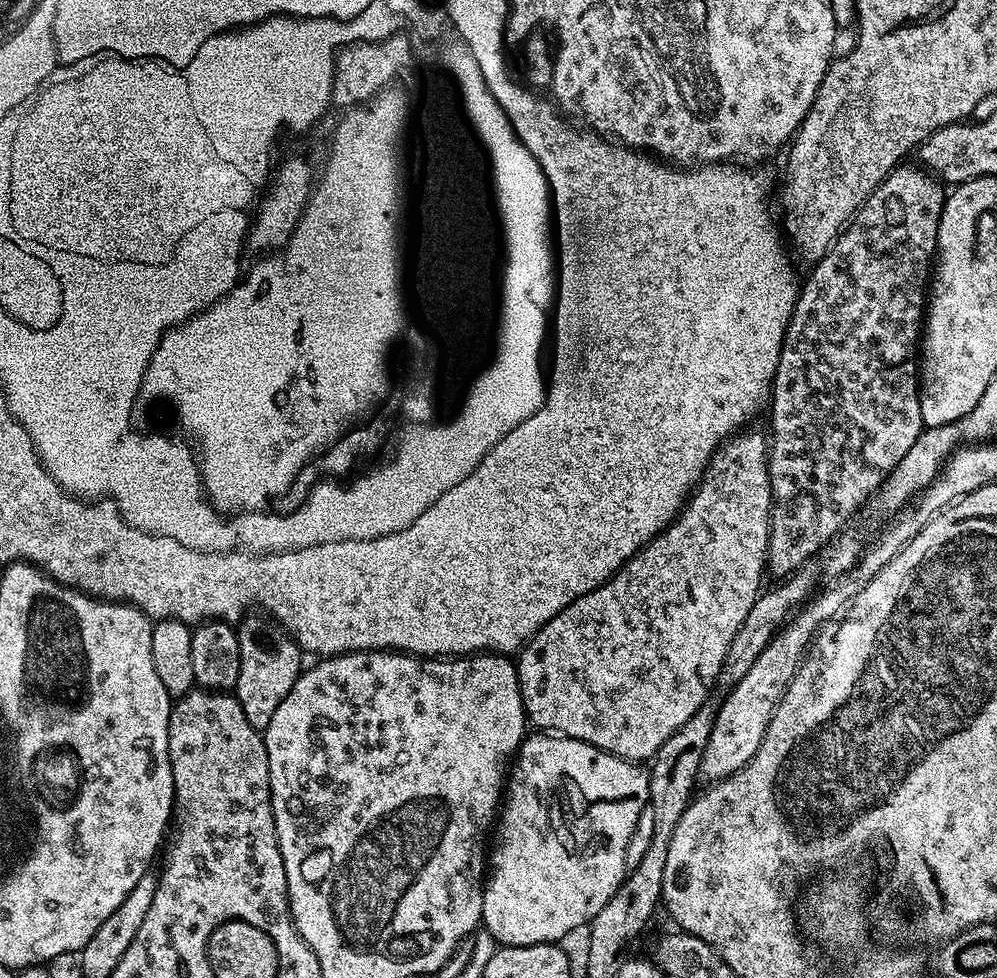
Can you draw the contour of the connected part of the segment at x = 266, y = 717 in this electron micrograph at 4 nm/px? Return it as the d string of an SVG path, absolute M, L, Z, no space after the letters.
M240 624L237 625L236 631L239 640L240 672L234 695L250 726L262 732L268 728L274 712L278 710L282 699L293 688L302 671L302 650L286 632L280 636L272 636L268 628L260 632L260 628L243 628Z

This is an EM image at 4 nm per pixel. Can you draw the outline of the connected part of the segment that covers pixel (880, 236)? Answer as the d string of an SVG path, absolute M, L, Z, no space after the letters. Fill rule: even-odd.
M900 166L900 167L897 167L897 168L896 168L896 169L895 169L895 171L893 171L893 172L892 172L892 173L891 173L891 174L889 174L889 176L887 176L887 177L886 177L886 179L885 179L885 180L883 180L883 181L882 181L882 183L880 183L880 185L878 185L878 187L876 187L876 188L875 188L875 190L873 190L873 192L872 192L872 195L871 195L871 196L869 196L869 198L868 198L868 200L867 200L867 201L866 201L866 203L864 203L864 204L863 204L863 205L862 205L862 207L861 207L861 208L860 208L860 209L858 209L858 211L857 211L857 212L856 212L856 215L855 215L855 216L853 216L853 217L852 217L852 219L851 219L851 221L850 221L850 223L849 223L849 224L848 224L848 225L847 225L847 227L845 227L845 229L844 229L844 231L843 231L843 232L841 232L841 233L840 233L840 235L839 235L839 236L837 236L837 237L836 237L836 243L835 243L835 244L833 244L833 245L832 245L832 247L831 247L831 248L829 248L829 250L828 250L828 253L826 253L826 254L825 254L825 256L824 256L824 257L822 257L822 258L821 258L821 260L817 260L817 261L815 261L815 264L814 264L814 267L813 267L813 268L816 268L816 269L814 269L814 270L813 270L813 272L812 272L812 273L810 273L810 274L809 274L809 276L808 276L808 285L807 285L807 284L806 284L806 283L805 283L805 284L804 284L804 285L803 285L803 287L801 287L801 290L800 290L800 294L799 294L799 296L797 296L797 297L796 297L796 309L794 309L794 311L793 311L793 312L792 312L792 317L791 317L791 318L790 318L790 322L789 322L789 323L788 323L788 329L787 329L787 330L786 330L786 334L785 334L785 335L784 335L784 341L783 341L783 342L782 342L782 348L781 348L781 350L780 350L780 357L779 357L779 358L778 358L778 370L777 370L777 371L776 371L776 373L775 373L775 374L774 374L774 378L773 378L773 379L772 379L772 387L771 387L771 391L772 391L772 393L771 393L771 396L772 396L772 395L773 395L773 396L772 396L772 400L773 400L773 404L772 404L772 436L771 436L771 432L770 432L770 447L769 447L769 449L768 449L768 473L769 473L769 474L770 474L770 486L771 486L771 487L772 487L772 518L771 518L771 521L770 521L770 523L769 523L769 526L768 526L768 558L767 558L767 561L766 561L766 568L767 568L767 571L768 571L768 572L769 572L769 573L772 573L772 571L774 571L774 570L775 570L775 568L780 568L780 578L784 578L784 568L789 568L789 569L790 569L790 570L791 570L791 571L792 571L792 564L801 564L801 565L803 565L803 564L804 564L804 563L805 563L805 562L808 562L808 561L811 561L811 560L812 560L812 559L813 559L813 557L812 557L812 555L814 555L814 554L815 554L815 552L816 552L816 551L818 551L818 550L819 550L819 548L820 548L820 547L822 547L822 546L823 546L823 544L824 544L824 543L826 543L826 542L827 542L827 540L828 540L828 539L830 539L830 538L831 538L831 536L832 536L832 535L834 535L834 534L835 534L835 532L836 532L836 531L838 531L838 530L839 530L839 528L840 528L840 527L842 527L842 526L843 526L843 524L844 524L844 522L845 522L845 521L846 521L846 520L847 520L847 519L848 519L848 518L849 518L849 517L850 517L850 516L851 516L851 515L852 515L852 514L853 514L853 513L854 513L854 512L855 512L855 511L856 511L856 510L857 510L857 509L858 509L858 508L859 508L859 507L860 507L860 506L861 506L861 505L862 505L862 504L863 504L863 503L864 503L864 502L865 502L865 500L866 500L866 498L867 498L867 496L868 496L868 495L870 495L870 497L871 497L871 496L872 496L872 495L873 495L873 493L875 493L875 492L876 492L876 491L877 491L877 489L879 489L879 487L880 487L880 485L881 485L881 484L882 484L882 482L884 482L884 480L886 480L886 479L887 479L887 476L888 476L888 475L889 475L889 473L891 473L891 472L892 472L892 471L893 471L893 469L895 469L895 468L896 468L896 467L897 467L897 466L898 466L898 462L899 462L899 461L900 461L900 456L905 456L905 455L906 455L906 453L907 453L907 452L908 452L908 451L910 451L910 444L911 444L911 443L912 443L912 441L914 441L914 440L917 440L917 438L919 438L919 436L920 436L920 434L921 434L921 431L922 431L922 425L921 425L921 423L920 423L920 390L919 390L919 387L918 387L918 341L919 341L919 340L920 340L920 339L921 339L921 336L922 336L922 309L923 309L923 308L924 308L924 307L925 307L925 304L926 304L926 285L927 285L927 284L928 284L928 283L929 283L929 280L930 280L930 265L931 265L931 264L932 264L932 263L933 263L933 260L934 260L934 253L935 253L935 250L936 250L936 235L937 235L937 234L938 234L938 226L939 226L939 225L940 225L940 215L941 215L941 214L942 214L942 210L943 210L943 209L944 209L944 202L945 202L945 199L946 199L946 192L945 192L945 189L943 189L943 190L942 190L942 189L940 189L940 187L942 187L942 186L941 186L941 183L940 183L940 182L939 182L939 181L938 181L938 180L937 180L937 179L936 179L936 178L935 178L935 177L934 177L934 176L932 176L932 175L930 175L930 174L929 174L929 173L928 173L928 172L927 172L927 171L924 171L924 170L921 170L921 169L920 169L920 168L919 168L919 167L916 167L916 168L917 168L917 169L916 169L916 168L904 168L904 167L905 167L905 166ZM896 447L898 447L898 448L897 448L897 449L898 449L898 452L899 452L899 455L900 455L900 456L899 456L899 455L896 455L896 454L894 454L894 455L893 455L893 456L892 456L892 457L890 457L890 458L889 458L889 460L888 460L888 461L886 461L886 462L885 462L885 464L880 464L880 451L882 451L882 450L883 450L883 448L896 448Z

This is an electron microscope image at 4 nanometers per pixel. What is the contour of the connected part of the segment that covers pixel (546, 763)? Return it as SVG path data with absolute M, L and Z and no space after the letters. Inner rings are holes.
M528 734L520 742L510 771L506 776L506 795L498 812L498 823L494 828L494 843L490 848L490 871L484 886L483 927L488 931L497 945L530 946L531 944L550 944L563 941L563 936L571 934L575 928L583 929L591 922L610 898L618 890L626 877L626 846L630 846L630 834L638 826L638 818L649 807L648 775L639 763L624 760L600 748L590 746L581 740L575 740L563 734Z

